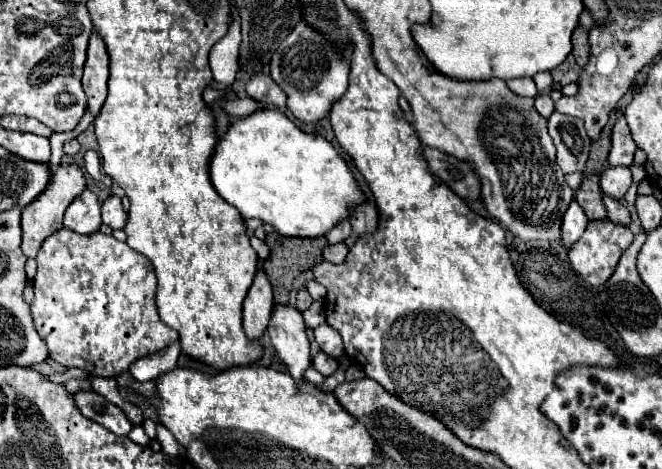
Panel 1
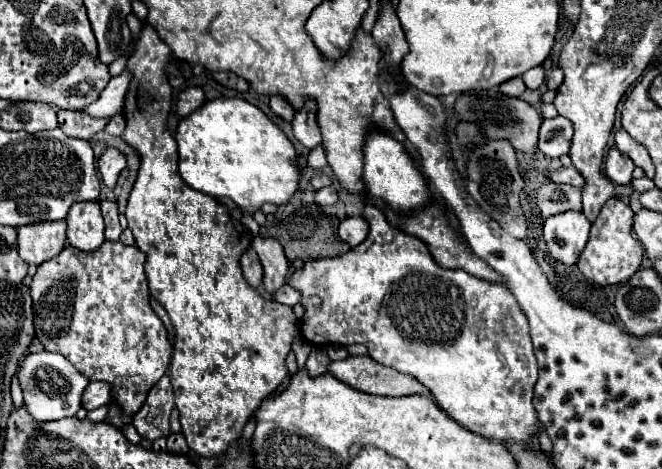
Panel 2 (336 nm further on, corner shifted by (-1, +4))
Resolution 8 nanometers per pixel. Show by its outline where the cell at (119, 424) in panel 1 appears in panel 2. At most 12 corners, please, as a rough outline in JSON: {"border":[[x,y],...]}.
{"border":[[59,353],[21,359],[37,423],[73,417],[89,379]]}

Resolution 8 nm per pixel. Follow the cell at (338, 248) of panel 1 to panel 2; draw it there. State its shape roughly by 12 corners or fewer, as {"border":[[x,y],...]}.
{"border":[[347,217],[339,237],[351,247],[363,243],[369,223],[363,217]]}

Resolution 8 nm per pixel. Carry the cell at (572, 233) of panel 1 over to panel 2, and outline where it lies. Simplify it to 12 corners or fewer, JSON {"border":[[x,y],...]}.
{"border":[[581,211],[545,219],[551,257],[575,265],[591,223]]}

